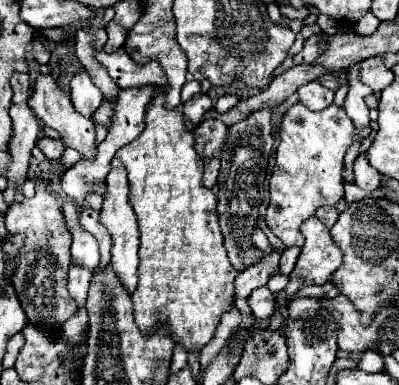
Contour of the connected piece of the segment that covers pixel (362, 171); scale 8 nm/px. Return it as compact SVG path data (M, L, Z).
M362 152L354 162L354 178L356 184L368 192L374 192L380 186L380 174L374 168L370 168L366 152Z

